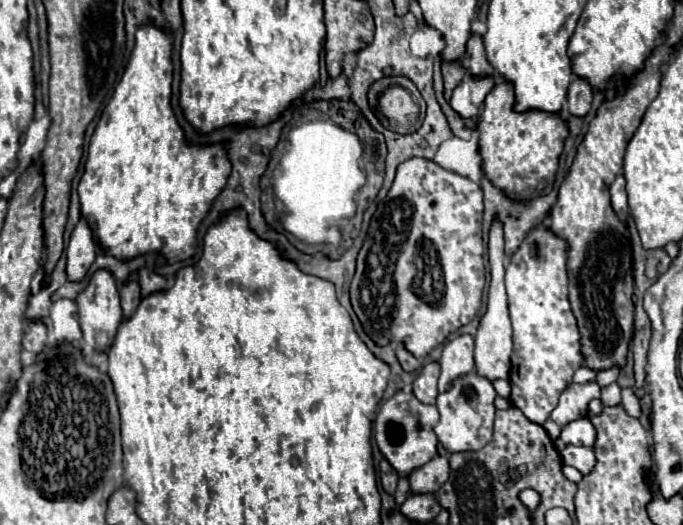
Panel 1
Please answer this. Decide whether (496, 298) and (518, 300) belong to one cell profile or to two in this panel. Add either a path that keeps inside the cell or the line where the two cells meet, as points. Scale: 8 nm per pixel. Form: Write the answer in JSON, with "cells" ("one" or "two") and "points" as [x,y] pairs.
{"cells":"two","points":[[507,257],[504,280],[508,297],[508,310],[512,323],[513,342],[509,379]]}

